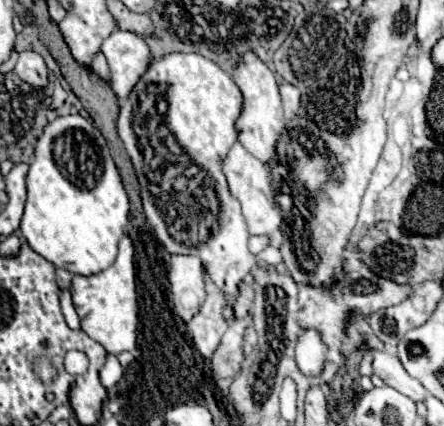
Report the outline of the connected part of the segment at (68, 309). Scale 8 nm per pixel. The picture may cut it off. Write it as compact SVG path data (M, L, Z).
M67 289L61 293L61 311L63 311L63 317L65 317L67 325L69 325L71 329L79 329L79 317L77 317L75 307L73 307L73 303L71 303L71 293L69 293Z

